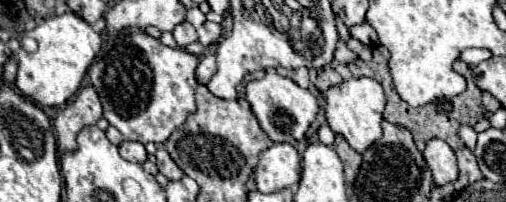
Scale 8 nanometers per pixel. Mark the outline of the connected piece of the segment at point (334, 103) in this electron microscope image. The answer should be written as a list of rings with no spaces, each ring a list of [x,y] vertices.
[[[360,77],[360,79],[346,79],[342,85],[330,87],[326,93],[326,121],[330,125],[330,129],[338,135],[344,135],[344,139],[348,141],[348,145],[358,151],[364,153],[374,141],[378,141],[382,137],[382,111],[384,111],[384,89],[378,81],[370,79],[370,77]]]

